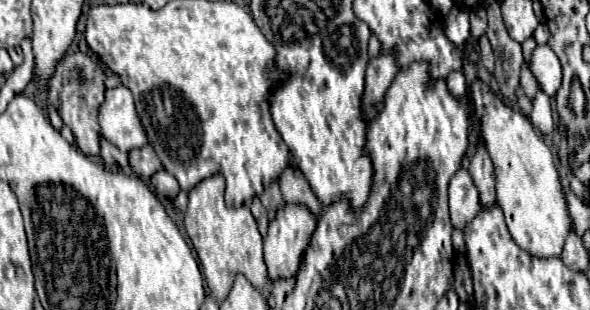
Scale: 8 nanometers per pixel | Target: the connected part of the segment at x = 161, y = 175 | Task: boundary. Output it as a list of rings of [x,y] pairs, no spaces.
[[[158,170],[154,176],[152,176],[152,184],[156,188],[158,194],[162,196],[174,196],[180,192],[180,186],[178,186],[178,180],[166,172],[166,170]]]

